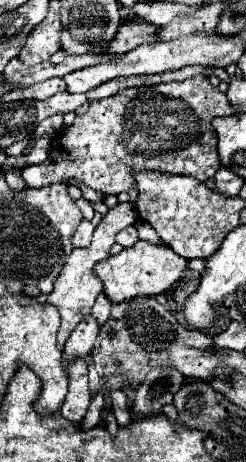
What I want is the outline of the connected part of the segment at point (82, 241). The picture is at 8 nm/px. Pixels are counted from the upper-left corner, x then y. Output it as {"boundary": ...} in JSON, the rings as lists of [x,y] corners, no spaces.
{"boundary":[[[97,212],[93,220],[81,220],[81,224],[77,226],[75,230],[75,236],[73,236],[73,246],[75,248],[85,248],[91,244],[91,236],[93,236],[93,230],[97,228],[97,224],[101,222],[101,214]]]}

